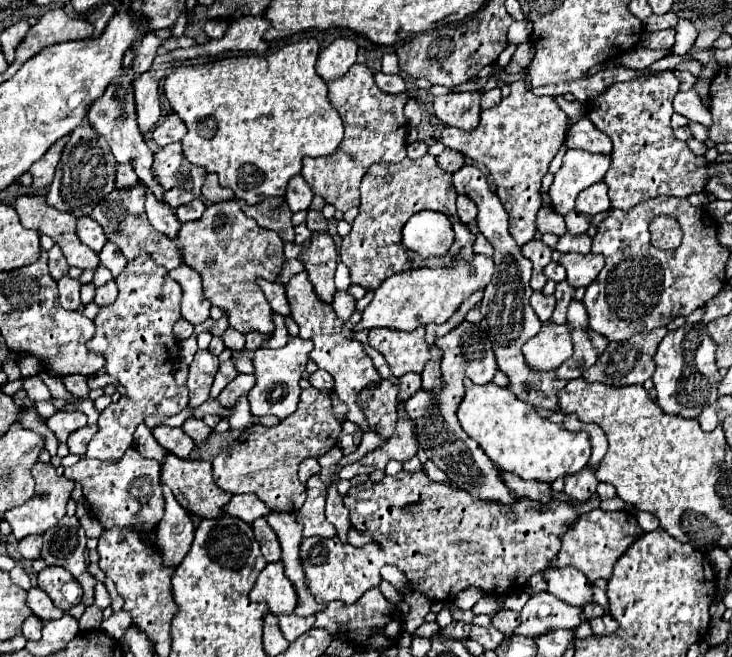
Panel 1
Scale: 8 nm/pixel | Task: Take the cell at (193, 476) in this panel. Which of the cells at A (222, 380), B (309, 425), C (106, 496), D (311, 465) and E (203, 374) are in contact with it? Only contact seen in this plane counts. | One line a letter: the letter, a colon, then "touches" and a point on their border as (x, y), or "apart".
A: apart
B: touches (216, 484)
C: touches (159, 474)
D: apart
E: apart

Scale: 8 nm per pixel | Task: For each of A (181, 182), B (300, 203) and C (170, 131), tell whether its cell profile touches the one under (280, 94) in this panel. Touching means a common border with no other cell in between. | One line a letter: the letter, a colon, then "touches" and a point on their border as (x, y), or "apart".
A: touches (191, 161)
B: touches (288, 182)
C: touches (182, 121)

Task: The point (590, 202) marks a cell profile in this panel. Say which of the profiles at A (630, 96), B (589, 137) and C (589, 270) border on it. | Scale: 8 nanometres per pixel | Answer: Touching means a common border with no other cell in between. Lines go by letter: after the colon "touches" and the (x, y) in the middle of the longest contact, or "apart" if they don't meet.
A: touches (607, 194)
B: apart
C: apart

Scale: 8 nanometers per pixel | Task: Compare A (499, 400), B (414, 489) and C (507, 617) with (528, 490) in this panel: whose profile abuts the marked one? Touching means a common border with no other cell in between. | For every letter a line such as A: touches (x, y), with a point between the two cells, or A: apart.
A: touches (523, 477)
B: touches (534, 499)
C: apart

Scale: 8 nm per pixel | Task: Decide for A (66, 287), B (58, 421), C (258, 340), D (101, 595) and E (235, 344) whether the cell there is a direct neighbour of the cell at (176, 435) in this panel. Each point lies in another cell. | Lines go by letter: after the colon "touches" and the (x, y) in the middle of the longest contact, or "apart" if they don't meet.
A: apart
B: apart
C: apart
D: apart
E: apart

